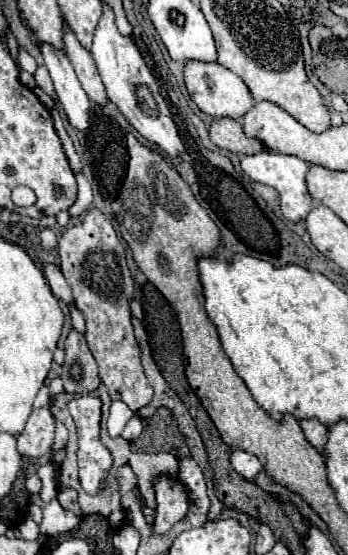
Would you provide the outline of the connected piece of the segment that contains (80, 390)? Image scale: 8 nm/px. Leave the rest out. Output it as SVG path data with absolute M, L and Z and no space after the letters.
M71 329L65 341L65 361L63 361L63 385L67 393L83 395L95 391L99 385L97 363L87 347L85 335Z

